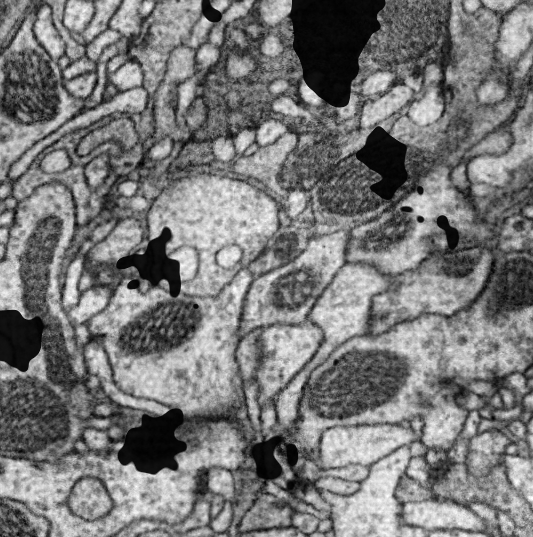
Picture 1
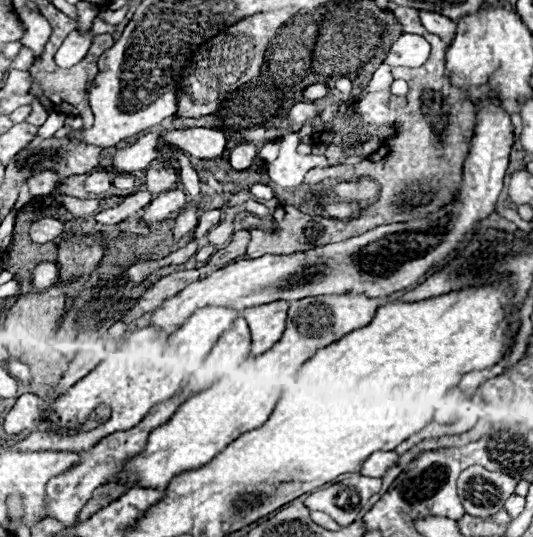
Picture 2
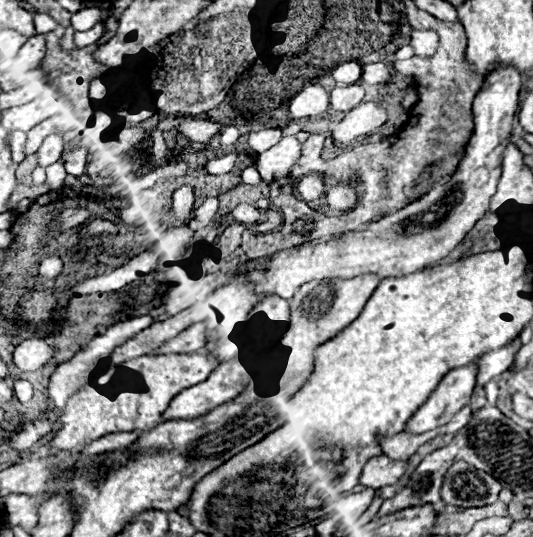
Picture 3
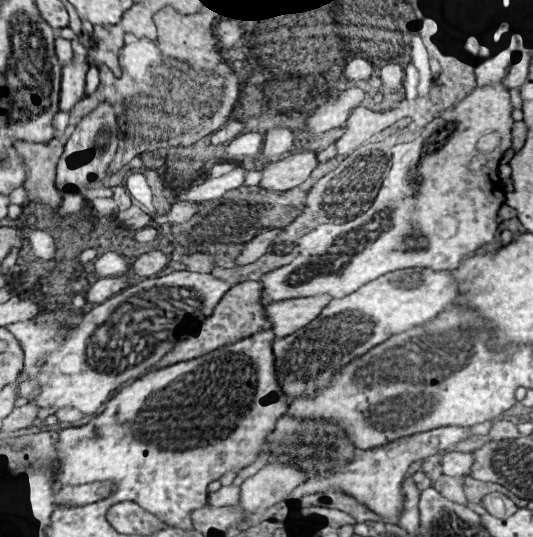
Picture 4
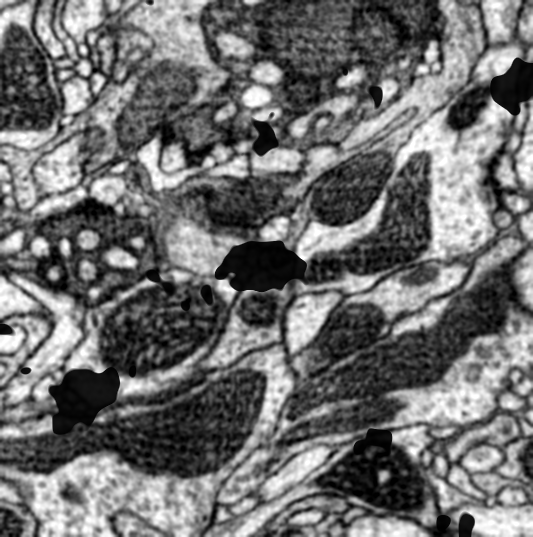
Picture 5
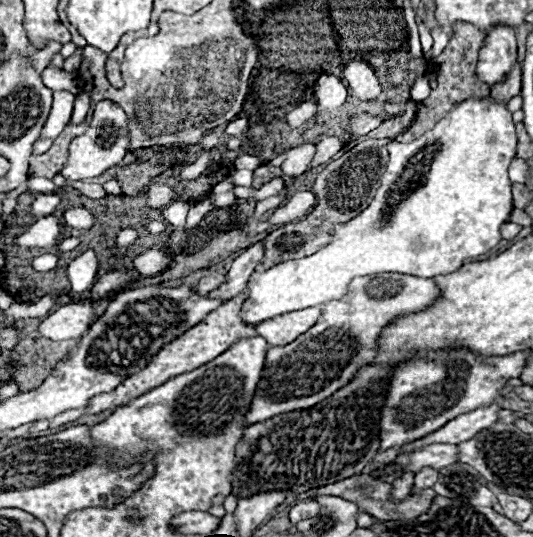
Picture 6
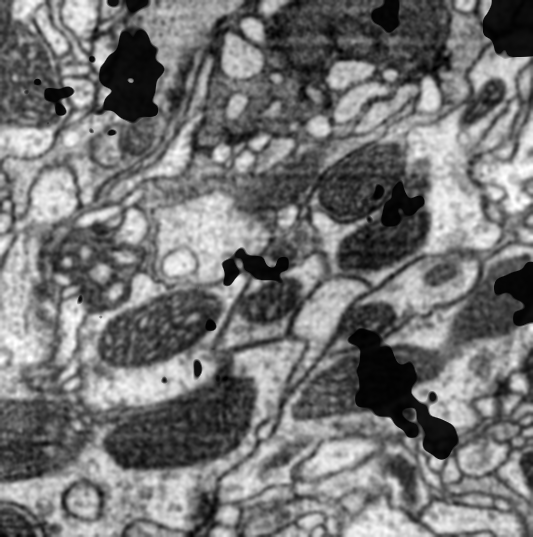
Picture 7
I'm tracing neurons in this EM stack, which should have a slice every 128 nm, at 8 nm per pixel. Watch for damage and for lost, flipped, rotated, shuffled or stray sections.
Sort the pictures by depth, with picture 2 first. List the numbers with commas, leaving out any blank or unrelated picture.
2, 3, 6, 4, 5, 7, 1

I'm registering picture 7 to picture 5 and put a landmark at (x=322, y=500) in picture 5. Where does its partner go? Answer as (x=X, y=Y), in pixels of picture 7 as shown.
(x=333, y=504)

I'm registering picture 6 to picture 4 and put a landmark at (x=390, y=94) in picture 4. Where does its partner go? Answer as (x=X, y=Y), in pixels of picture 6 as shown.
(x=389, y=89)

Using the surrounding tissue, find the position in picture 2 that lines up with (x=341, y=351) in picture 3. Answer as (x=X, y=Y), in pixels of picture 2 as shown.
(x=345, y=354)

